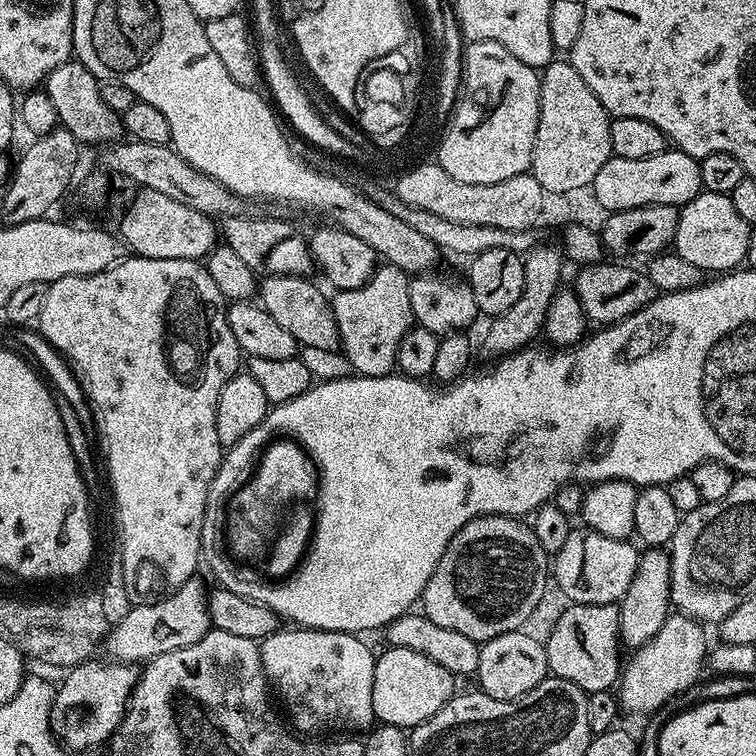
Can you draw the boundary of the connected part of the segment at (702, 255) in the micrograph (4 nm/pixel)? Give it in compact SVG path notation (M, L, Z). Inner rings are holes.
M701 190L691 202L680 208L678 230L674 234L672 244L677 256L686 258L686 262L698 266L705 274L727 274L739 269L747 261L750 234L753 230L753 225L748 224L746 218L740 217L738 210L734 210L731 195L723 196Z

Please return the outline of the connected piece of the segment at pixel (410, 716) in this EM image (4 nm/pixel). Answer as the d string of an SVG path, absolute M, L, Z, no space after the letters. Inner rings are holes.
M385 647L384 653L376 656L374 666L374 714L380 724L411 730L426 722L454 695L454 677L446 666L430 662L426 654L414 654L414 650Z

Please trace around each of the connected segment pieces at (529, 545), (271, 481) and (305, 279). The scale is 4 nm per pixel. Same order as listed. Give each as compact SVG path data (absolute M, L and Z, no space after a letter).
M476 516L446 546L446 554L434 566L430 582L426 582L422 597L423 615L438 626L458 630L466 638L483 642L498 638L498 634L514 632L525 627L532 611L544 596L544 587L550 584L550 556L538 546L538 538L523 519L514 516Z
M276 438L259 453L256 471L226 500L224 534L226 548L241 565L249 564L268 578L284 578L300 567L312 539L318 511L320 474L307 450L291 438Z
M264 276L258 284L258 303L261 308L270 314L270 318L276 319L289 334L294 334L297 345L314 346L321 350L337 350L340 346L338 324L334 322L332 313L332 301L316 284L311 284L308 276Z

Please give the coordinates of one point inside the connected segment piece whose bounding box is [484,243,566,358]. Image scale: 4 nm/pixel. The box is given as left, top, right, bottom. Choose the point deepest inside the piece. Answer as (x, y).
(515, 328)

